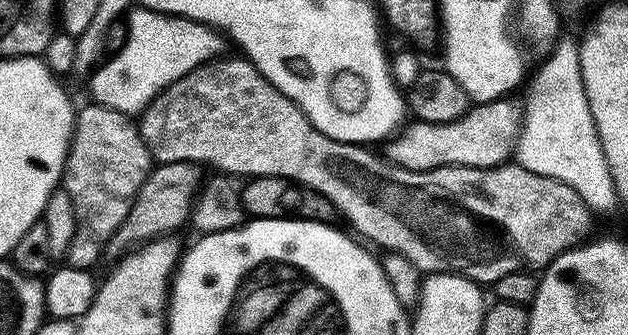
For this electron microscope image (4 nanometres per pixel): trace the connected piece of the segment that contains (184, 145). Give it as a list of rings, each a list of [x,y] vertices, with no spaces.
[[[242,56],[237,57],[230,58],[227,62],[215,60],[208,63],[207,66],[202,66],[196,72],[184,76],[184,80],[180,80],[168,87],[146,109],[145,114],[141,115],[140,129],[144,140],[150,148],[150,153],[154,156],[155,163],[167,166],[177,162],[191,162],[194,166],[203,168],[211,166],[214,170],[220,170],[216,172],[221,172],[226,176],[233,176],[235,179],[242,178],[241,180],[253,180],[256,178],[283,178],[288,180],[309,190],[311,194],[318,195],[319,199],[326,201],[327,198],[350,221],[351,228],[349,227],[349,229],[355,235],[363,234],[367,238],[367,240],[365,239],[367,243],[375,242],[382,252],[404,256],[405,260],[410,260],[426,276],[431,274],[456,274],[463,278],[469,278],[471,282],[493,284],[504,280],[504,276],[512,276],[523,272],[542,272],[547,267],[550,267],[554,261],[562,257],[563,254],[575,249],[583,241],[583,239],[581,240],[582,236],[586,236],[590,232],[592,212],[586,202],[572,188],[556,180],[546,179],[544,176],[538,176],[533,172],[526,171],[519,164],[498,166],[494,170],[445,166],[439,170],[413,174],[412,171],[404,170],[401,166],[388,164],[385,157],[382,157],[383,159],[377,158],[372,152],[373,149],[365,146],[349,146],[347,142],[332,140],[328,136],[321,134],[310,123],[306,113],[295,102],[288,100],[288,96],[284,96],[284,92],[277,90],[249,60]]]

